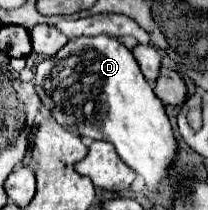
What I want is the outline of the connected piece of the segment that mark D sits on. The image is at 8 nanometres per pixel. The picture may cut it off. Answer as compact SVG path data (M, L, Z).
M98 35L98 37L78 37L68 41L58 51L58 55L54 55L52 59L44 59L36 67L34 85L44 107L52 113L52 117L62 127L66 127L68 131L80 137L102 139L112 143L120 159L130 169L134 169L138 175L144 177L146 189L158 191L162 179L168 177L168 171L176 161L178 143L176 143L172 125L168 121L168 115L164 111L164 105L160 103L160 99L156 99L152 87L146 83L134 55L118 39L108 35Z

